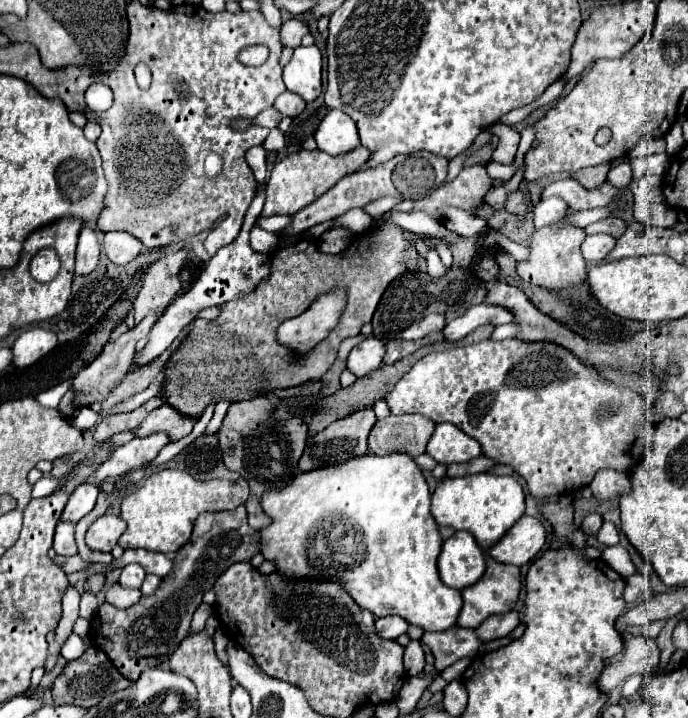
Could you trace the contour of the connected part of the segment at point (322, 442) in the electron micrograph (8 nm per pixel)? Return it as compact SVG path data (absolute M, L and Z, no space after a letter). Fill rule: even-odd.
M364 408L358 410L346 418L340 418L336 422L332 422L332 426L328 426L326 430L322 430L322 434L316 434L312 438L308 438L306 450L298 462L300 470L314 470L320 466L330 466L330 464L340 464L344 462L348 456L360 456L368 452L368 434L372 430L372 426L376 424L376 416L372 408Z

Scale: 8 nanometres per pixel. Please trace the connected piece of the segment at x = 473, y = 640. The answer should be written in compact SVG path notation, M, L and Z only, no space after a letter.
M452 626L444 632L424 632L422 642L428 644L428 648L434 654L434 666L440 674L444 668L452 666L456 660L464 656L472 656L480 650L482 642L476 638L474 630Z

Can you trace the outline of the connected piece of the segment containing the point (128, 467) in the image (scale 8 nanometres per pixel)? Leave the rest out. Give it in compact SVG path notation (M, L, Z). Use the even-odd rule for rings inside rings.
M164 432L130 440L128 444L120 446L104 464L98 466L96 484L100 484L102 480L106 480L110 476L118 478L136 468L148 466L168 442L170 442L168 434L164 434Z

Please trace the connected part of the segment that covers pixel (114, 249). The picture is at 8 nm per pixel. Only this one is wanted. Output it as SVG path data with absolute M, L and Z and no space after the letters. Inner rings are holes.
M108 232L104 236L104 254L108 256L110 262L118 266L126 266L140 252L142 252L140 242L136 242L136 238L132 238L126 232Z

